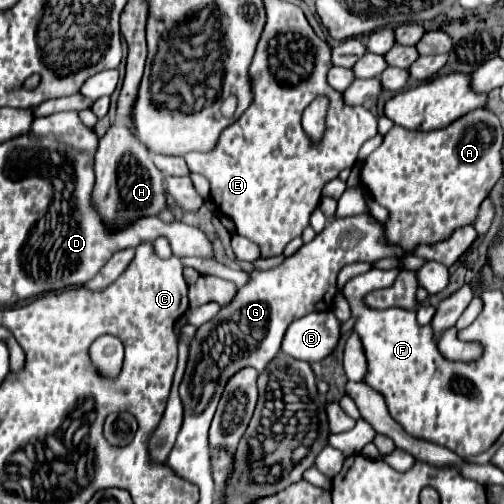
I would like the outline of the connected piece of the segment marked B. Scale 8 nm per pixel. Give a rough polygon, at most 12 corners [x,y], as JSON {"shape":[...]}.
{"shape":[[332,310],[290,324],[282,352],[320,362],[340,340]]}

